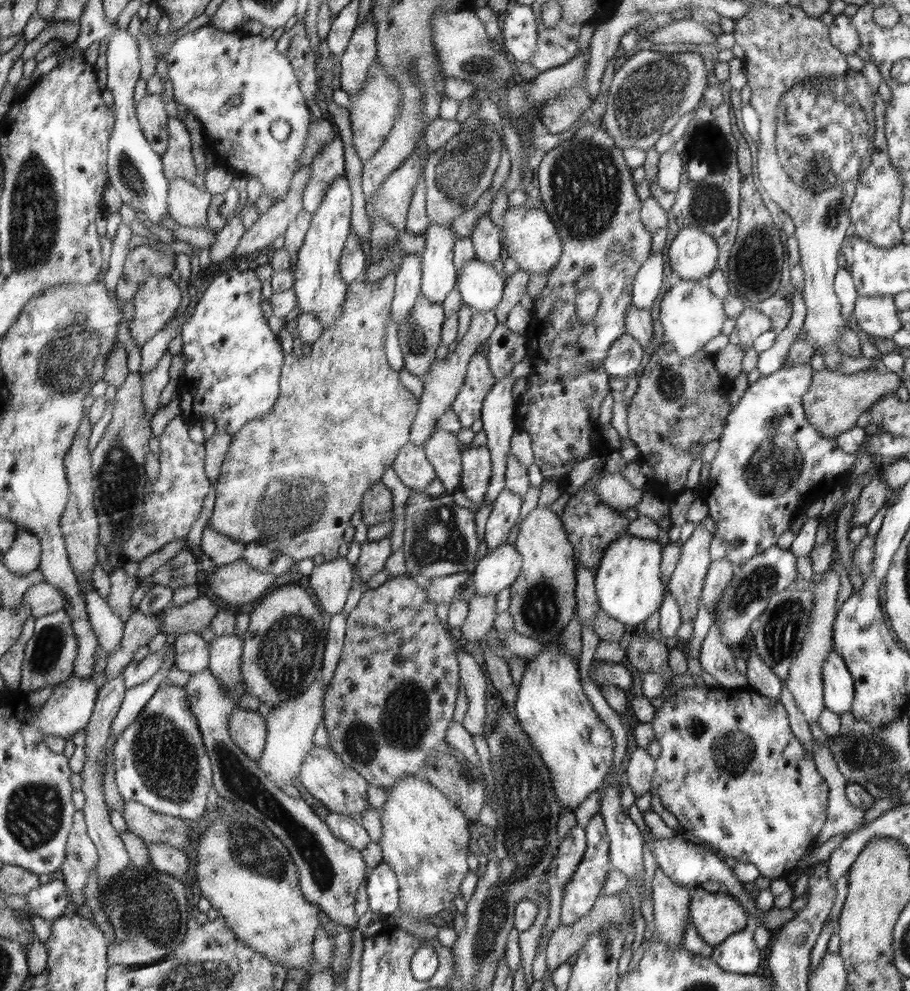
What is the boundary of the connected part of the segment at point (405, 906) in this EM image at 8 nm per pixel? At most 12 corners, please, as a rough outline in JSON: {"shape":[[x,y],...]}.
{"shape":[[405,776],[379,816],[405,916],[454,911],[472,872],[464,813]]}

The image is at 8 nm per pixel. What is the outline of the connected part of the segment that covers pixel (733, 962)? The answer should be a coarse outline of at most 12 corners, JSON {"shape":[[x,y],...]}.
{"shape":[[756,923],[712,948],[720,969],[755,975],[760,950],[752,940]]}

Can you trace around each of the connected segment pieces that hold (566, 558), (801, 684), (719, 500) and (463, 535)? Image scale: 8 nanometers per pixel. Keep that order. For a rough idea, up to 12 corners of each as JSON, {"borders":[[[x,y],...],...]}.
{"borders":[[[536,506],[518,525],[515,632],[547,644],[578,604],[563,522]],[[840,574],[812,585],[814,606],[785,686],[808,722],[823,699]],[[811,364],[727,416],[703,496],[734,566],[856,463],[809,423]],[[411,491],[406,576],[474,572],[475,513]]]}

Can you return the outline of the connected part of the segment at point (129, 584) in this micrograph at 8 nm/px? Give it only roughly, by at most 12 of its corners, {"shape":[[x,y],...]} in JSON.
{"shape":[[123,567],[110,576],[107,604],[124,622],[132,617],[132,596],[140,582]]}

